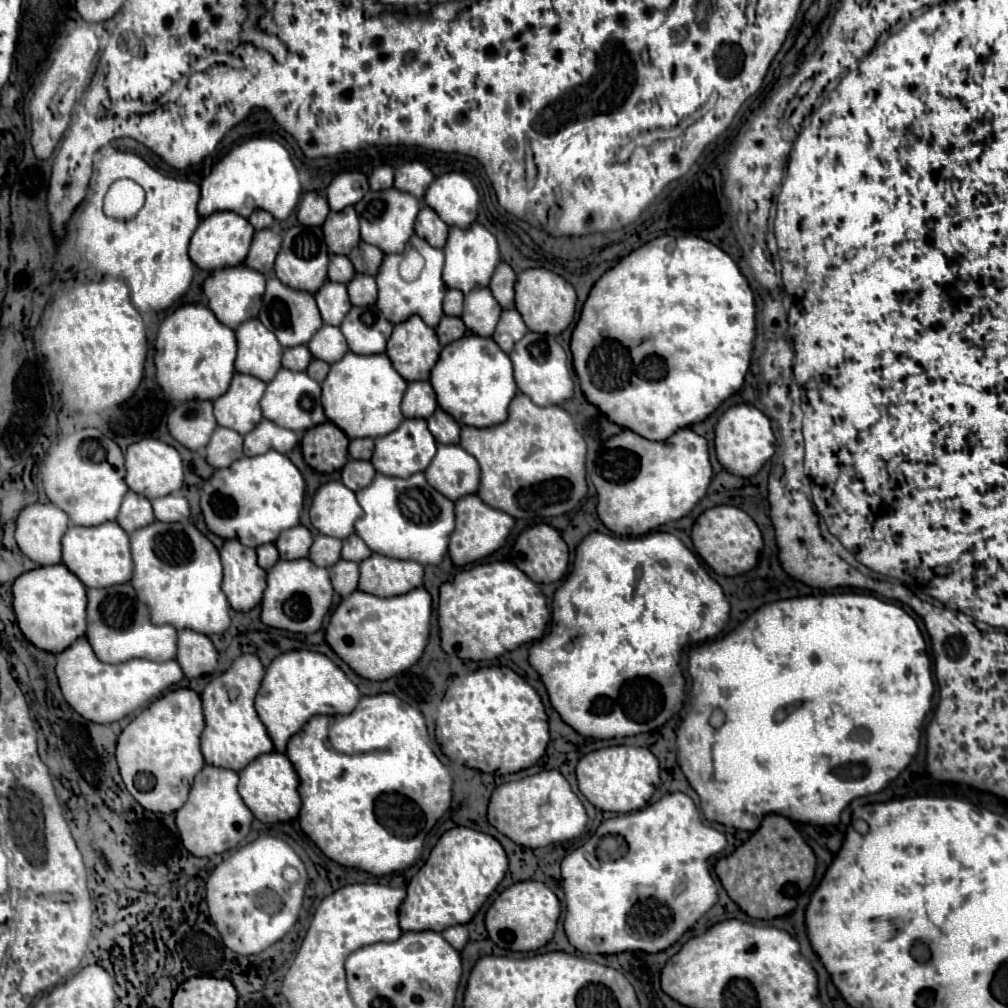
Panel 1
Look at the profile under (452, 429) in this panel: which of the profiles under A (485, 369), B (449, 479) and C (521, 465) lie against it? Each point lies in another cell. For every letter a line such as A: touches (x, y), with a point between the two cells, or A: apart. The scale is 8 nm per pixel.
A: touches (450, 415)
B: touches (448, 443)
C: touches (460, 434)

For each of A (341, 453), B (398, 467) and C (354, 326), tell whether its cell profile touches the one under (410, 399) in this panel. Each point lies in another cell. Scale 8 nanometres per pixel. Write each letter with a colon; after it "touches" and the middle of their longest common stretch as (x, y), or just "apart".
A: apart
B: touches (416, 417)
C: apart

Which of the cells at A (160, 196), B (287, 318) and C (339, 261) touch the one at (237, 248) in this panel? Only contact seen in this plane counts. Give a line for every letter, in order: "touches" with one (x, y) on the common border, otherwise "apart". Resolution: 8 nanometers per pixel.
A: touches (189, 243)
B: apart
C: apart

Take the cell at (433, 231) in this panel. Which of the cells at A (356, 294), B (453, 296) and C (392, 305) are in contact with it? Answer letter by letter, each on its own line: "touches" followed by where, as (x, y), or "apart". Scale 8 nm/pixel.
A: apart
B: apart
C: touches (427, 241)

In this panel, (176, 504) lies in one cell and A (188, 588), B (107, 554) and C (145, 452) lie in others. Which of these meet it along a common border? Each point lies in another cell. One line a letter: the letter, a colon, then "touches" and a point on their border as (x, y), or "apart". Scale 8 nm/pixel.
A: touches (171, 521)
B: apart
C: touches (166, 494)

